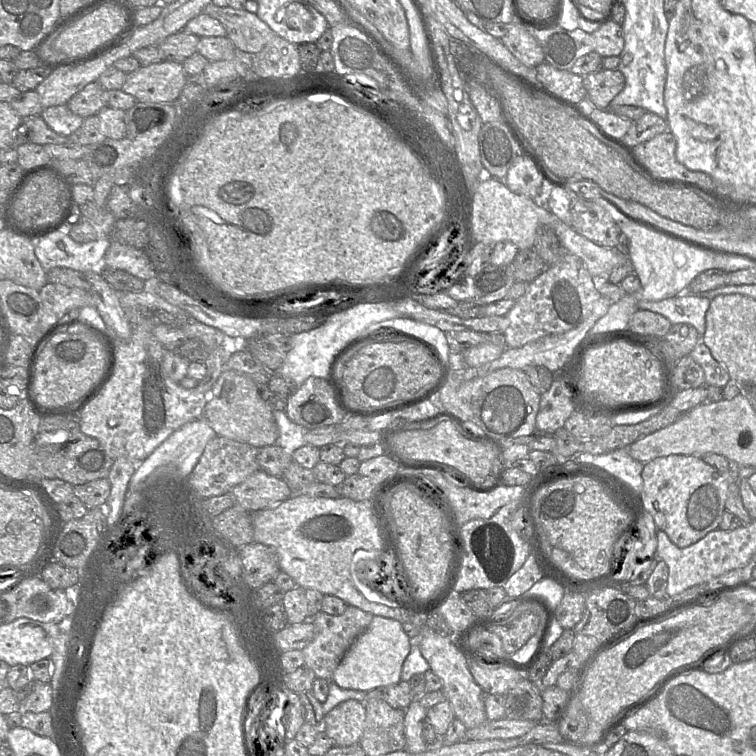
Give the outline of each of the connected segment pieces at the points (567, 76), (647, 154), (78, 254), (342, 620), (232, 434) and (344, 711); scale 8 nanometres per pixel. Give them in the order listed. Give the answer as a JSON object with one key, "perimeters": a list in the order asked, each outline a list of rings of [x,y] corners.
{"perimeters":[[[[545,61],[535,69],[539,83],[556,94],[577,103],[586,98],[583,76],[558,69]]],[[[669,130],[630,148],[631,158],[658,180],[682,181],[705,189],[715,188],[715,182],[708,174],[689,170],[677,161],[675,152],[676,140]]],[[[70,223],[35,241],[35,255],[47,272],[53,267],[102,274],[106,268],[105,254],[109,238],[97,238],[87,243],[75,242],[70,236]]],[[[348,605],[341,615],[328,615],[322,611],[314,616],[314,638],[302,649],[304,665],[310,668],[317,678],[332,681],[333,673],[354,640],[365,631],[373,615],[357,607]]],[[[224,370],[214,384],[202,417],[217,435],[256,448],[274,445],[278,439],[278,428],[270,403],[261,398],[257,385],[245,374]]],[[[354,699],[339,703],[324,715],[324,732],[334,742],[334,746],[358,744],[365,727],[364,705]]]]}

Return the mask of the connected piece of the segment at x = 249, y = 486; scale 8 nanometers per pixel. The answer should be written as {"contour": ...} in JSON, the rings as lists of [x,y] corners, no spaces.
{"contour":[[[257,470],[231,491],[236,505],[248,512],[272,508],[292,496],[292,490],[282,477]]]}

